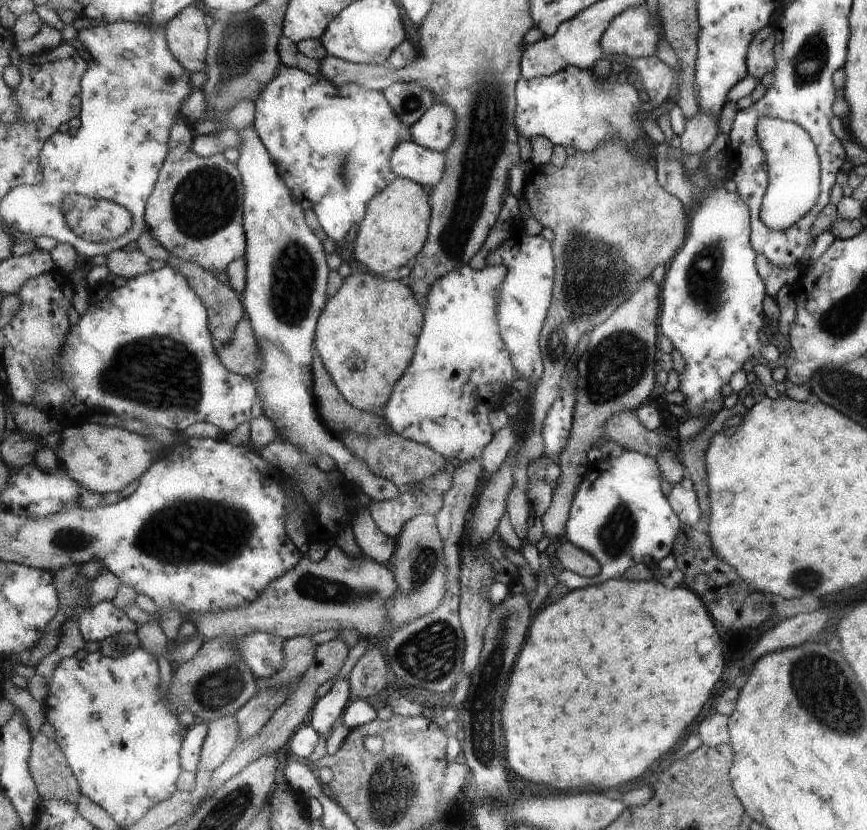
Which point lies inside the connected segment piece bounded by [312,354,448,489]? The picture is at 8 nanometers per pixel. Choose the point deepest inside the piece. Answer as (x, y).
(369, 436)

